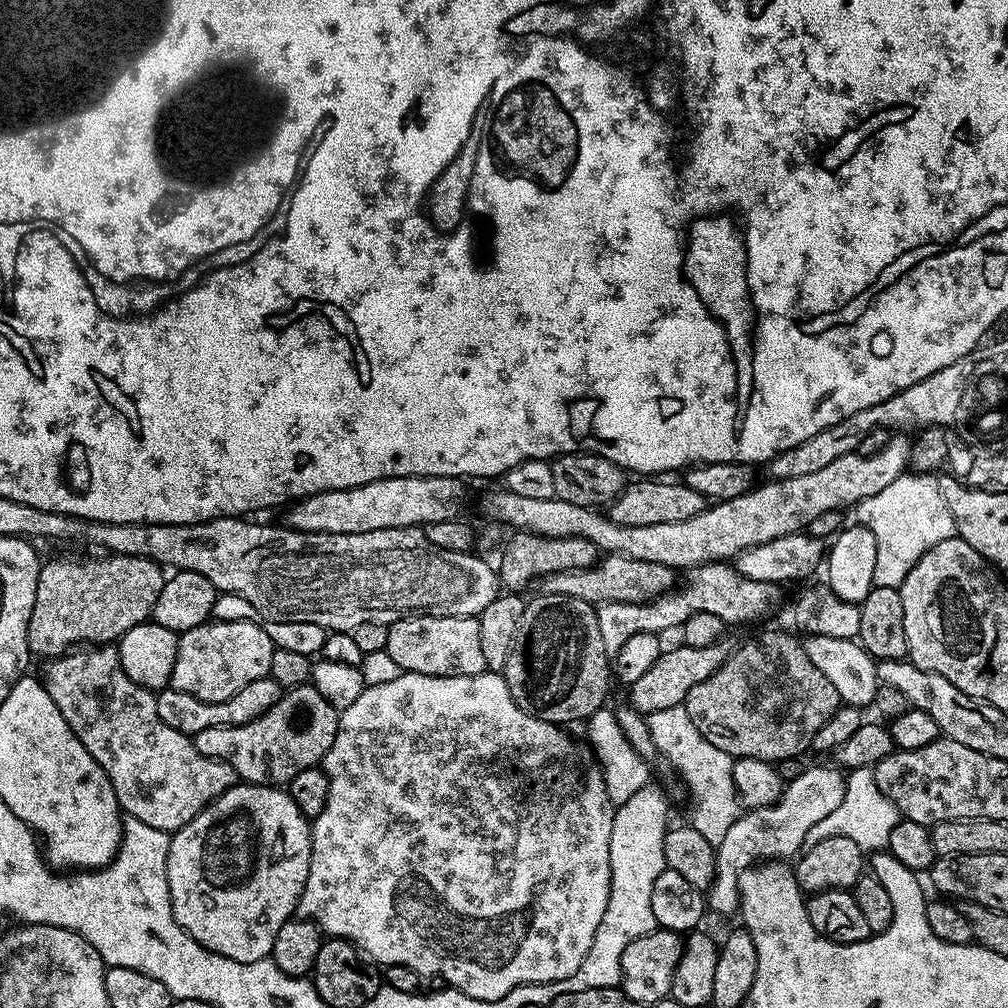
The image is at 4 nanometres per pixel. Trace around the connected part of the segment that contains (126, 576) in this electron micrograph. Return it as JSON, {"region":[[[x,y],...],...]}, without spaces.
{"region":[[[104,554],[101,560],[52,560],[41,563],[38,574],[38,590],[34,594],[34,610],[30,610],[30,622],[28,623],[28,650],[33,657],[55,658],[63,656],[65,652],[73,651],[77,646],[108,646],[119,641],[126,634],[126,630],[134,630],[134,626],[145,623],[151,617],[154,610],[154,602],[158,602],[158,594],[162,594],[162,586],[166,579],[166,572],[155,560],[145,556],[117,556]]]}

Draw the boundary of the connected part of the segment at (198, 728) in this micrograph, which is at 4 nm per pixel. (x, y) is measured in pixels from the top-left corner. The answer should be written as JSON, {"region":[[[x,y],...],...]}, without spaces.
{"region":[[[266,675],[258,678],[258,682],[250,682],[250,686],[238,690],[234,698],[226,698],[226,702],[202,702],[202,698],[194,698],[194,694],[182,694],[182,690],[174,690],[165,686],[155,693],[158,718],[170,730],[178,730],[182,734],[195,738],[202,730],[211,728],[241,728],[258,719],[270,706],[274,706],[284,697],[285,688],[274,682],[272,676]]]}

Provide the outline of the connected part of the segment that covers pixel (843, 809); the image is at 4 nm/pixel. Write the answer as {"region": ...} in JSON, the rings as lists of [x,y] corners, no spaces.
{"region":[[[854,768],[847,773],[846,795],[842,798],[842,803],[807,832],[804,848],[818,846],[818,842],[823,842],[825,838],[851,838],[858,842],[858,846],[864,849],[865,853],[876,854],[872,852],[878,851],[879,848],[887,849],[890,830],[893,830],[901,819],[894,802],[890,802],[890,798],[886,798],[886,794],[878,790],[878,782],[874,782],[872,768]]]}

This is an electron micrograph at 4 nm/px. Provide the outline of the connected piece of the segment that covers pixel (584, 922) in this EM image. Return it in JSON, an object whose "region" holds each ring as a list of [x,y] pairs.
{"region":[[[485,670],[473,676],[431,676],[430,674],[401,671],[400,676],[394,678],[394,682],[382,682],[382,686],[366,686],[358,698],[355,698],[350,706],[346,706],[340,712],[336,737],[322,761],[324,772],[330,778],[330,796],[326,798],[326,810],[322,810],[322,814],[318,814],[311,821],[312,857],[310,858],[310,870],[306,874],[306,886],[302,890],[299,902],[296,903],[295,915],[314,921],[325,937],[348,940],[369,961],[375,962],[377,965],[401,964],[425,978],[441,976],[447,987],[455,988],[457,992],[466,994],[475,1000],[497,1000],[510,994],[510,990],[514,990],[518,986],[553,984],[559,980],[570,978],[574,974],[574,970],[578,970],[578,966],[582,966],[582,958],[586,958],[586,953],[589,952],[590,946],[594,942],[594,934],[600,932],[602,914],[606,914],[606,902],[610,898],[610,834],[614,830],[616,808],[613,807],[610,795],[607,793],[601,765],[593,759],[589,749],[583,744],[584,749],[568,732],[571,731],[565,730],[559,724],[539,720],[537,716],[531,716],[526,710],[522,710],[522,706],[518,706],[518,702],[514,702],[514,698],[510,694],[510,686],[506,686],[503,675],[499,672]]]}

